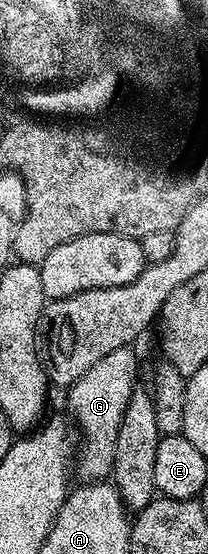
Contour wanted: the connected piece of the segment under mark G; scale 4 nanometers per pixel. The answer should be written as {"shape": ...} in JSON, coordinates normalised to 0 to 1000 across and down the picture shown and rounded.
{"shape":[[[635,625],[577,626],[481,652],[457,652],[380,688],[322,700],[332,742],[351,747],[346,762],[370,762],[380,780],[380,812],[361,821],[361,857],[394,874],[505,868],[538,859],[543,827],[553,825],[553,789],[572,789],[572,767],[611,738],[611,724],[644,699],[663,697],[659,641]]]}

